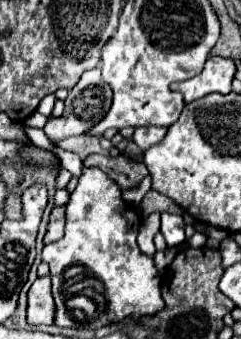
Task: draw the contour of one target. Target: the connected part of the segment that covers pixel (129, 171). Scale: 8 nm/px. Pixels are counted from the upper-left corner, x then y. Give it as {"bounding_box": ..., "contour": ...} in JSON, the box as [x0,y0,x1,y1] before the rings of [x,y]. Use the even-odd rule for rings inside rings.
{"bounding_box":[84,154,146,188],"contour":[[[92,154],[84,160],[86,168],[100,168],[104,174],[108,174],[112,180],[120,184],[120,188],[130,188],[136,186],[146,174],[146,166],[142,162],[136,162],[124,154],[118,154],[116,158],[102,156],[102,154]]]}

